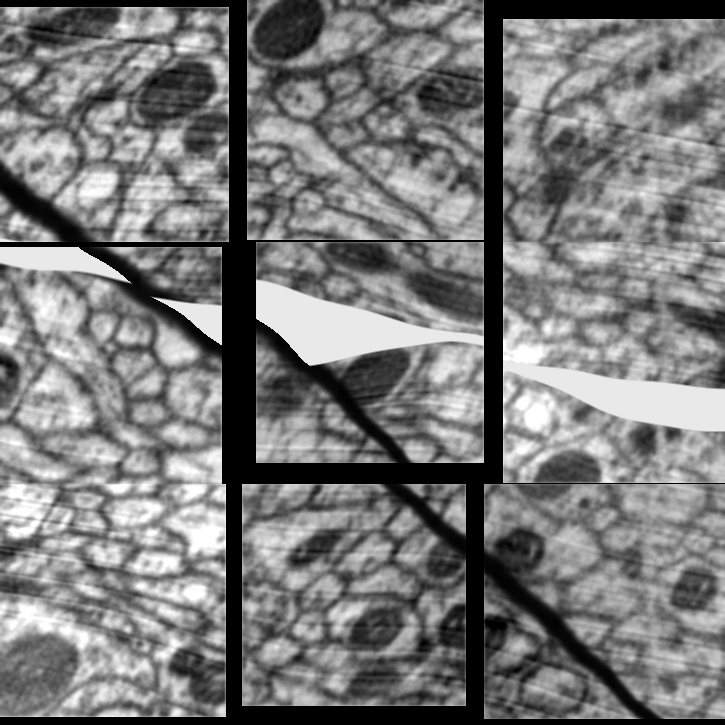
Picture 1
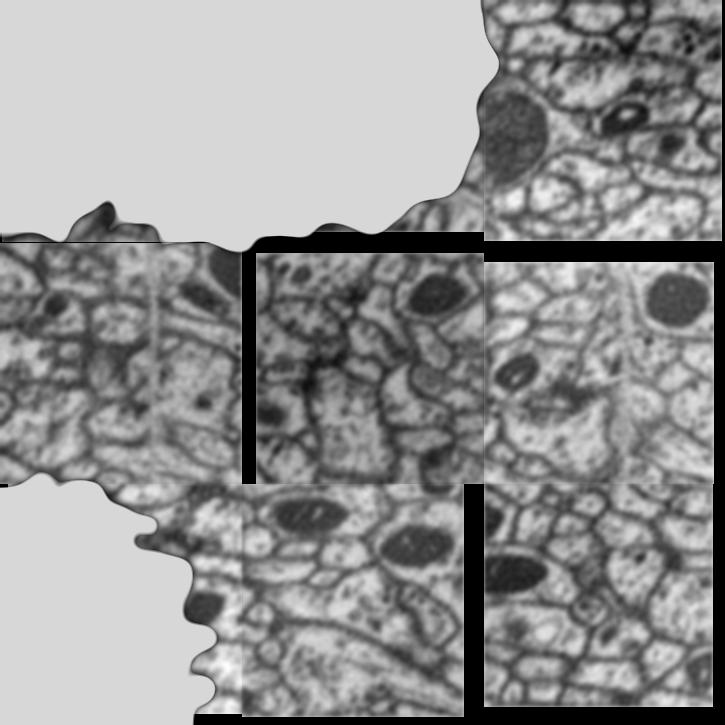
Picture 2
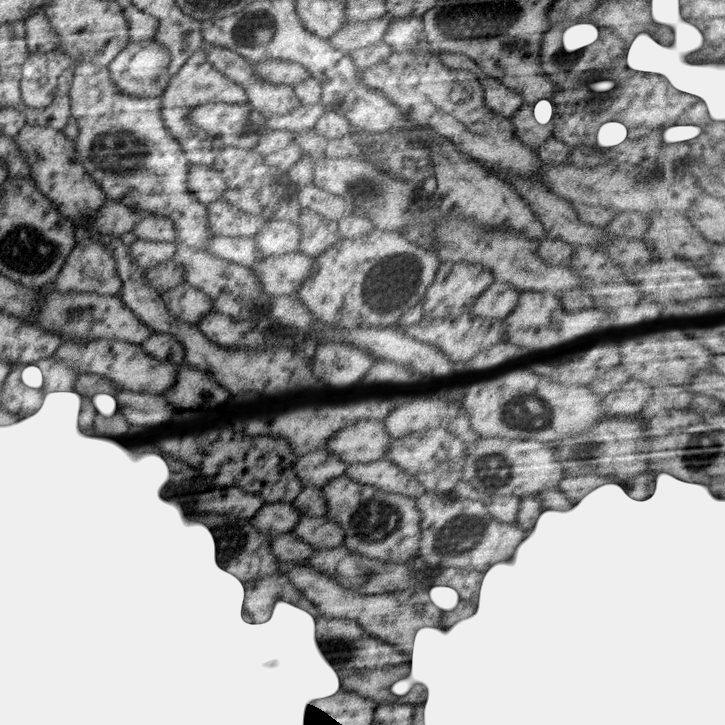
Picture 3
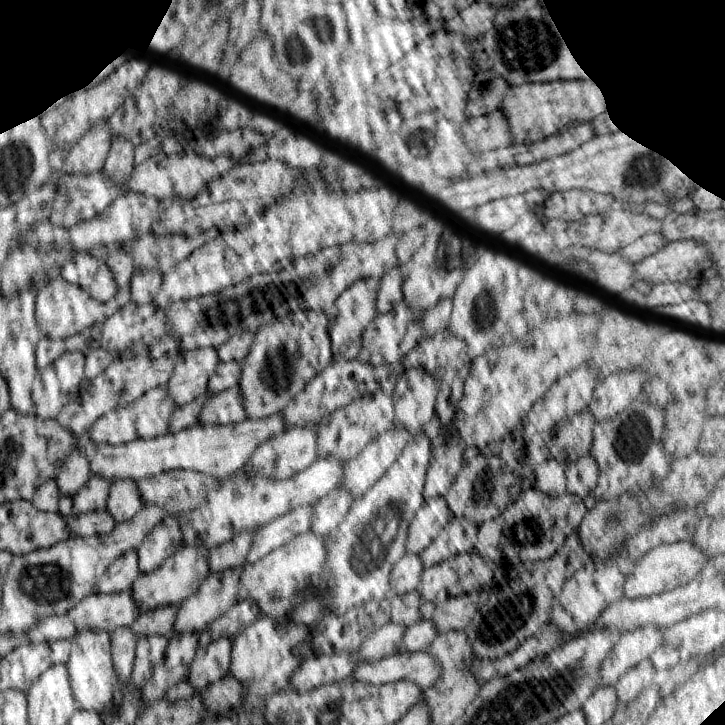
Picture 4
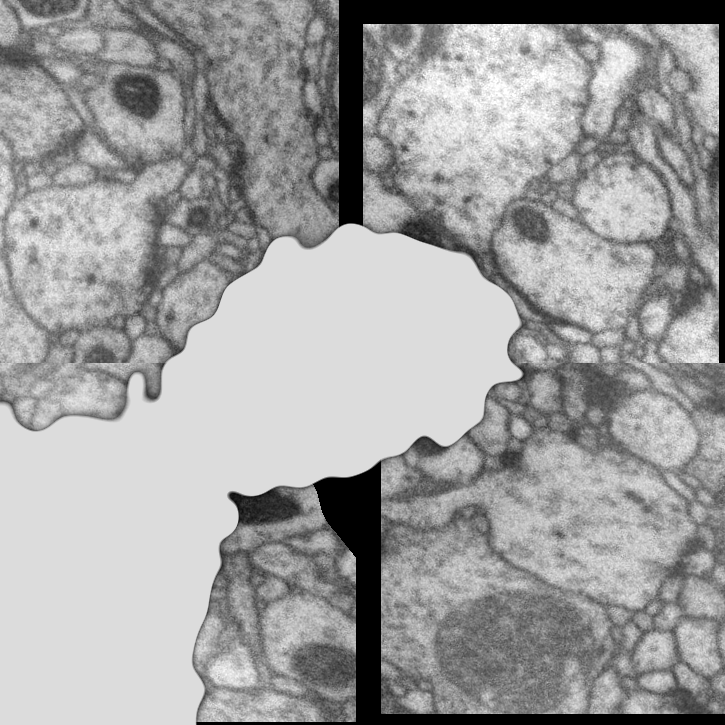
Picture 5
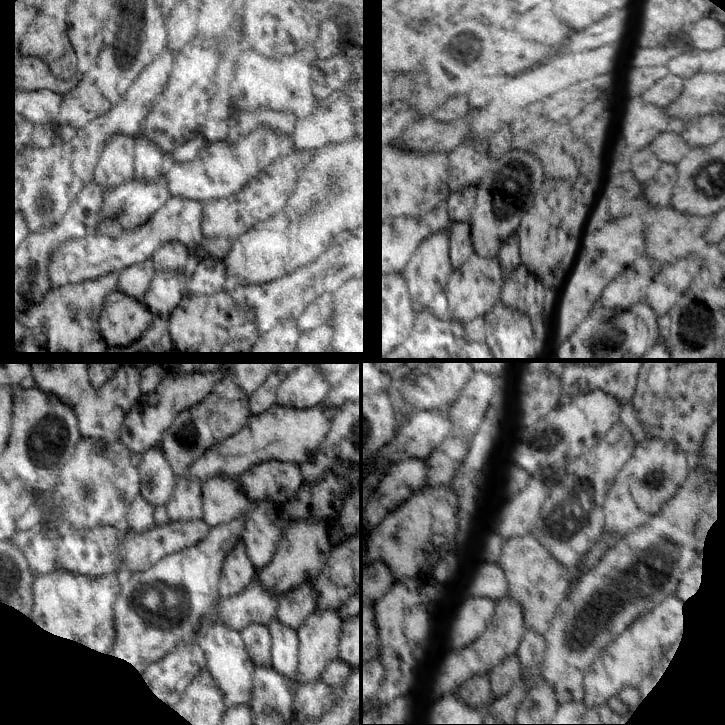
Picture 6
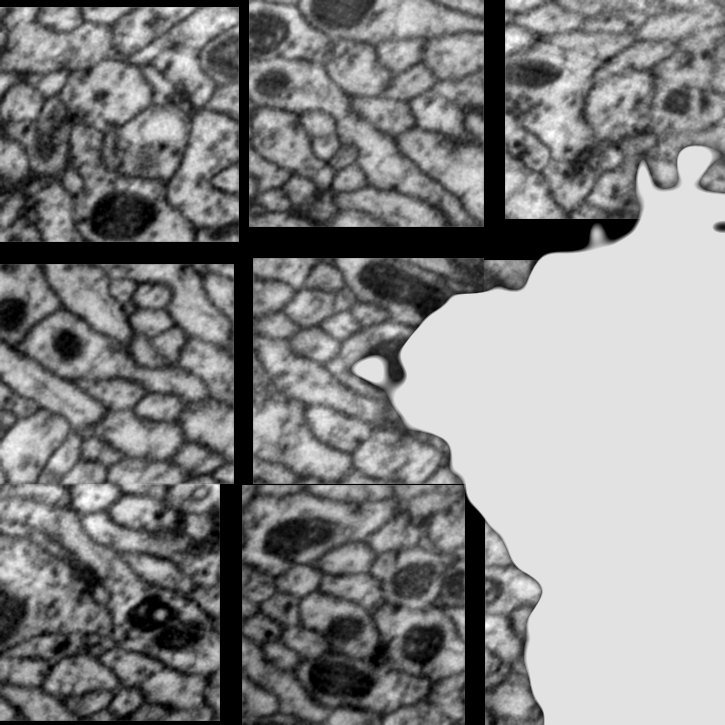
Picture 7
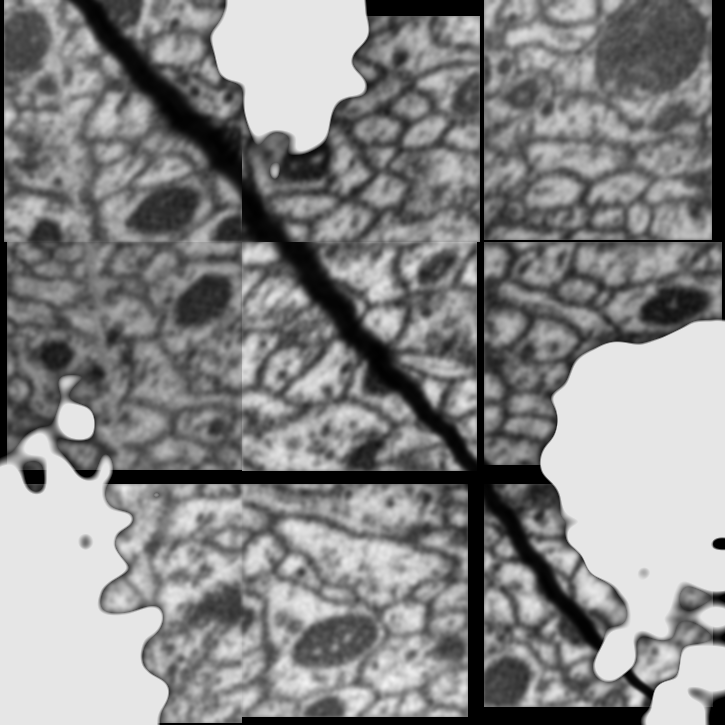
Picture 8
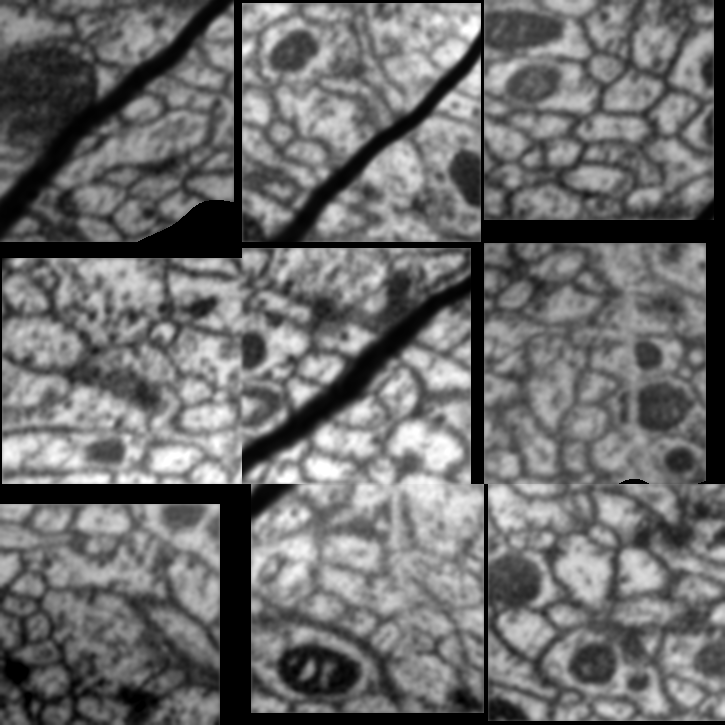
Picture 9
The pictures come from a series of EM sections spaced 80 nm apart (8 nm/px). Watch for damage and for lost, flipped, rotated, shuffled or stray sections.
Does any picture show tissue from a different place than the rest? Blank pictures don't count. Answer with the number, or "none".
5

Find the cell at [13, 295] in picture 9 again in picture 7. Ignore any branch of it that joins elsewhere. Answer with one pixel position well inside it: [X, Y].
[309, 645]

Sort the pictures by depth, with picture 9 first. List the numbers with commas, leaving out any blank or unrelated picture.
9, 2, 8, 3, 1, 7, 4, 6

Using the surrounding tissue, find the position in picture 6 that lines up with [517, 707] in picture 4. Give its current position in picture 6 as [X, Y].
[609, 604]

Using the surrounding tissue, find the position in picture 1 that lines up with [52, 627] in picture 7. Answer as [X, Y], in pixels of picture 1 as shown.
[93, 675]

